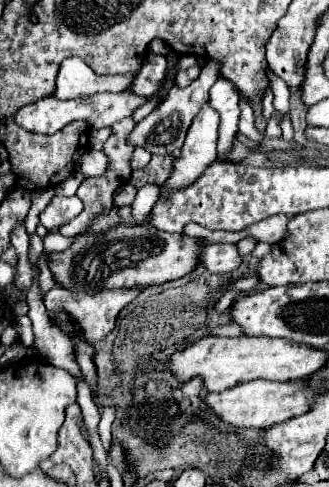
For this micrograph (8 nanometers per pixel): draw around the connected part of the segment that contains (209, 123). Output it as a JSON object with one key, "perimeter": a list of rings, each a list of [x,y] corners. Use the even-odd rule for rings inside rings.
{"perimeter":[[[205,105],[187,131],[181,155],[173,161],[171,177],[161,187],[161,199],[169,197],[179,189],[185,189],[185,185],[195,183],[203,175],[207,165],[215,161],[217,127],[219,115],[209,105]]]}

